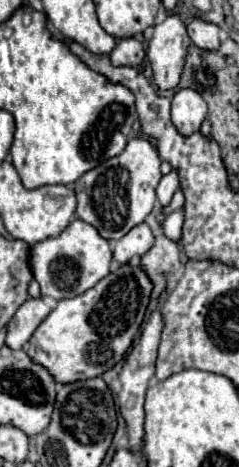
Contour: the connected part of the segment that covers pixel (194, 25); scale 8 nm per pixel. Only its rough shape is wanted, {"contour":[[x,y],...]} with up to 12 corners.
{"contour":[[192,17],[188,37],[206,51],[220,45],[218,25]]}

